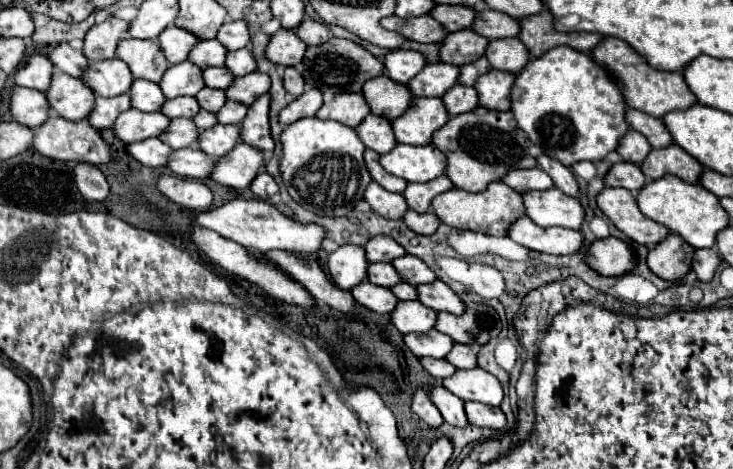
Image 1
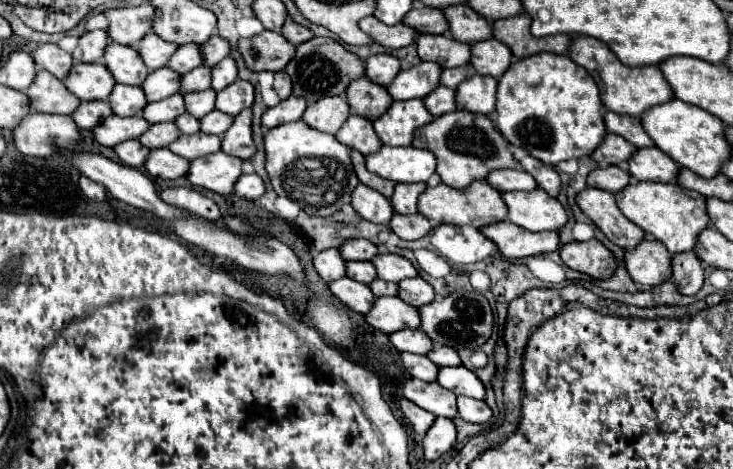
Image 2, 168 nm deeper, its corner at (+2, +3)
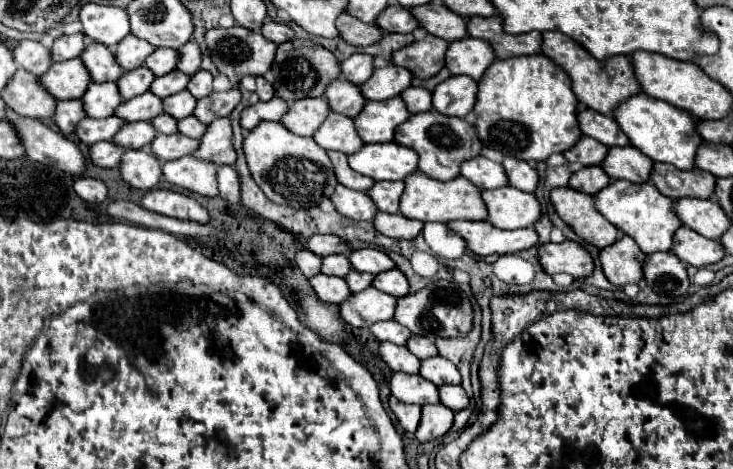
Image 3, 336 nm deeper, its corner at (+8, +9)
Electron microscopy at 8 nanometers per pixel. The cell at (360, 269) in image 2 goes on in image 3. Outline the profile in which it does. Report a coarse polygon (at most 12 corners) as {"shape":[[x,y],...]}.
{"shape":[[347,255],[323,257],[325,275],[347,277],[351,261]]}

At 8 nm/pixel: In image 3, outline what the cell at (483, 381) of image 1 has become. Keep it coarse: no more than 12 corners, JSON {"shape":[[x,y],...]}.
{"shape":[[445,357],[421,361],[421,377],[439,385],[461,385],[459,369]]}

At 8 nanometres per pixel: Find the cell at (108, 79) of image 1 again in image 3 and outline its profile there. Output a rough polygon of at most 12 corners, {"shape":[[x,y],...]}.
{"shape":[[81,59],[53,63],[41,77],[55,99],[81,99],[91,75]]}

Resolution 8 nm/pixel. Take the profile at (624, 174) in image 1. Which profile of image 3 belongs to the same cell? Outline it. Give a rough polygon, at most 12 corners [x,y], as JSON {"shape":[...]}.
{"shape":[[581,167],[569,187],[589,195],[607,187],[611,177],[599,167]]}

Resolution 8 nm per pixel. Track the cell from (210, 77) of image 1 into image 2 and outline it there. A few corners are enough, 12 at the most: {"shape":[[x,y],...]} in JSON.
{"shape":[[209,67],[181,77],[179,93],[209,89]]}

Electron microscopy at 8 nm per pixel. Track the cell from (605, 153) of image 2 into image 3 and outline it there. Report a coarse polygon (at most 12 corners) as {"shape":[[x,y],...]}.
{"shape":[[581,137],[575,147],[565,151],[569,163],[601,165],[607,145]]}

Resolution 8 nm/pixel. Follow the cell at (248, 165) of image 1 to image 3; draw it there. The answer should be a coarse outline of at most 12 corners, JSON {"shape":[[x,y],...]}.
{"shape":[[191,155],[163,163],[171,185],[207,197],[217,195],[211,161]]}

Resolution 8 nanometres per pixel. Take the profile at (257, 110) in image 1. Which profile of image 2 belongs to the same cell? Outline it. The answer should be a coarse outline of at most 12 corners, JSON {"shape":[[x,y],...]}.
{"shape":[[251,109],[221,139],[221,151],[243,161],[255,155]]}

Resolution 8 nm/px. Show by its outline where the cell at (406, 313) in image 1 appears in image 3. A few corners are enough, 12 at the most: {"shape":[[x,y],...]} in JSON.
{"shape":[[369,287],[341,303],[351,327],[395,315],[395,297]]}

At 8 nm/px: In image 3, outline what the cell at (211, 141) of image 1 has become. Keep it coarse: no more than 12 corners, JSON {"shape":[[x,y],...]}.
{"shape":[[157,135],[151,149],[171,161],[195,153],[199,139]]}

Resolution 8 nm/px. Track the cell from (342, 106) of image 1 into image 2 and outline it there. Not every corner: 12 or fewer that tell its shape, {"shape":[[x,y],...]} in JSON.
{"shape":[[345,97],[309,105],[303,121],[335,135],[349,117]]}

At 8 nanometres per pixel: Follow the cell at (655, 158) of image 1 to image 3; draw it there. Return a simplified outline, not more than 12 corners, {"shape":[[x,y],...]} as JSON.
{"shape":[[633,145],[611,147],[601,167],[613,179],[645,183],[653,161]]}

